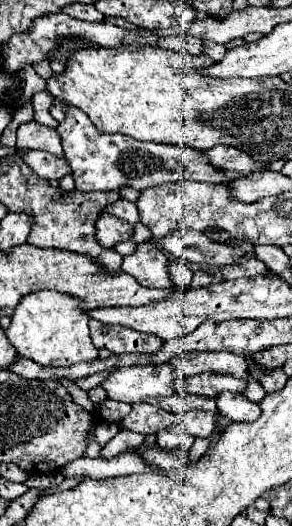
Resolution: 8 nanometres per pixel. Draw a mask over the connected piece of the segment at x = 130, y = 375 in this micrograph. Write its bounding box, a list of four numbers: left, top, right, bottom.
[101,363,179,403]

